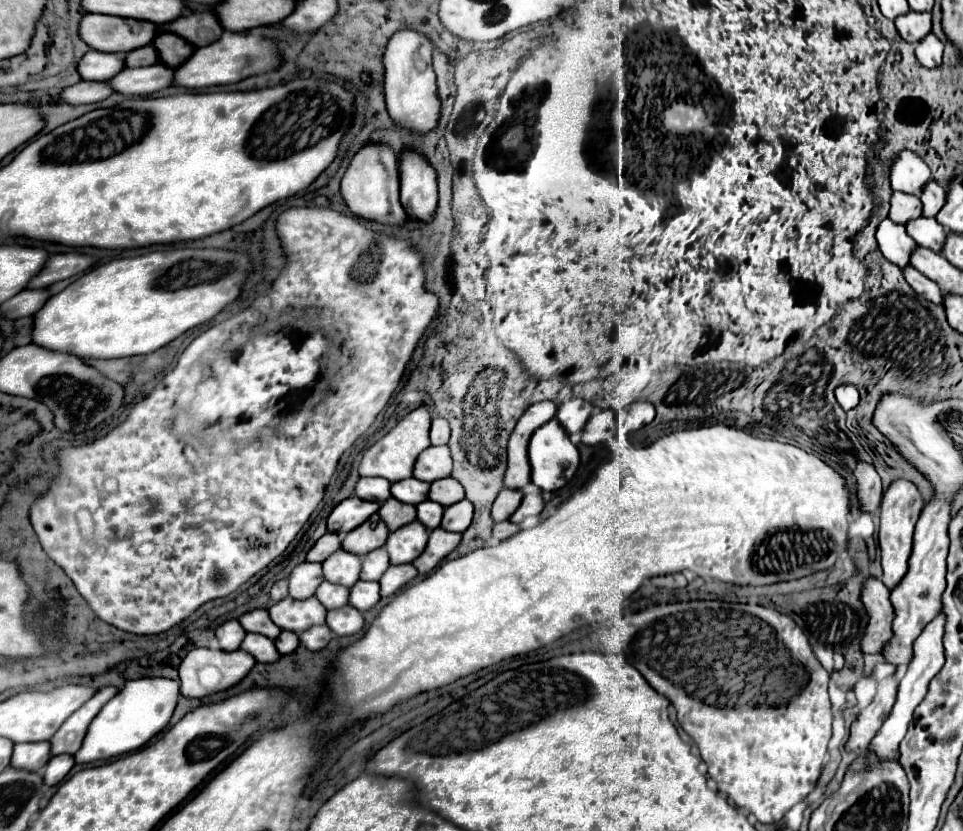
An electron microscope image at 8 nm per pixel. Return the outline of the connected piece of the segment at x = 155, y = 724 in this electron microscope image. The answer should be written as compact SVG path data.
M139 678L129 680L123 690L119 690L111 702L101 708L93 718L83 746L75 754L77 764L89 764L97 760L109 760L129 754L145 746L153 736L157 736L171 720L175 704L179 698L179 682L167 678Z

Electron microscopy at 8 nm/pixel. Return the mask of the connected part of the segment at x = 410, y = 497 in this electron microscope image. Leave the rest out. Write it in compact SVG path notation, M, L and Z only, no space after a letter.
M405 478L401 482L395 482L391 486L391 494L393 498L397 498L399 502L409 502L409 504L417 504L423 502L429 494L429 484L421 482L417 478Z

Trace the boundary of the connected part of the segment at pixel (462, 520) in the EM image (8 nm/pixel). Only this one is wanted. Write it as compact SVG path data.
M461 500L449 508L445 508L441 528L449 532L465 532L473 518L473 504L469 500Z

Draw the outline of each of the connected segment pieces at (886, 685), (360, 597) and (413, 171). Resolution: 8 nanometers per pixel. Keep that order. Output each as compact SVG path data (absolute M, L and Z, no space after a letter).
M895 674L879 682L873 702L865 710L859 712L857 720L851 726L851 736L849 736L849 742L847 742L849 752L855 752L855 754L865 752L865 748L869 746L871 738L881 728L883 720L887 718L887 714L889 714L889 710L895 702L895 692L897 692L895 686L897 686Z
M355 582L349 590L349 604L359 612L373 608L379 602L379 582Z
M403 150L399 156L399 180L401 180L401 204L409 218L431 220L437 208L437 174L427 158L415 150Z

